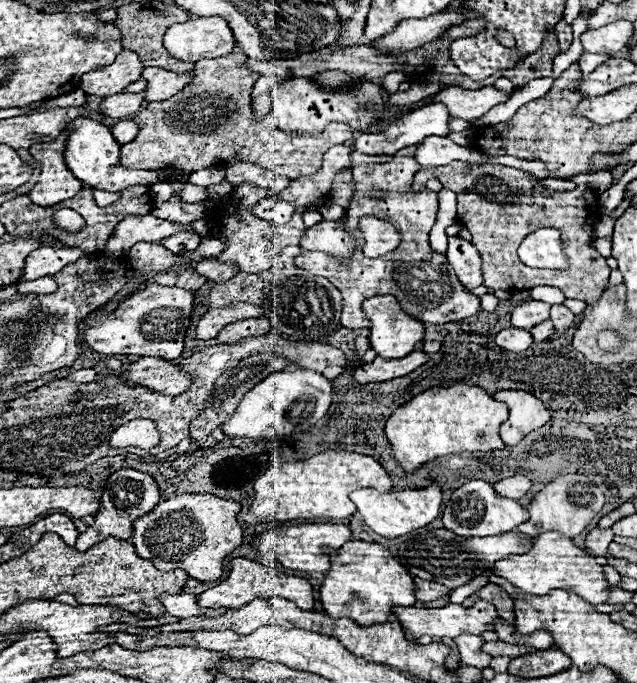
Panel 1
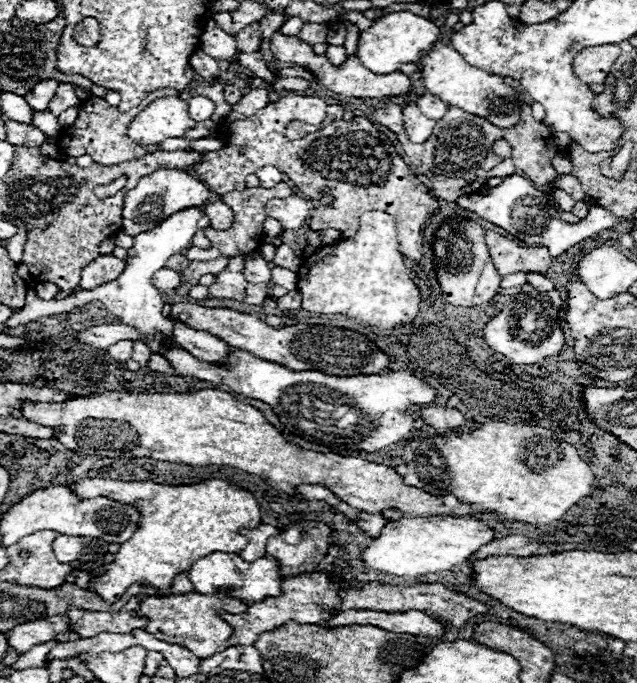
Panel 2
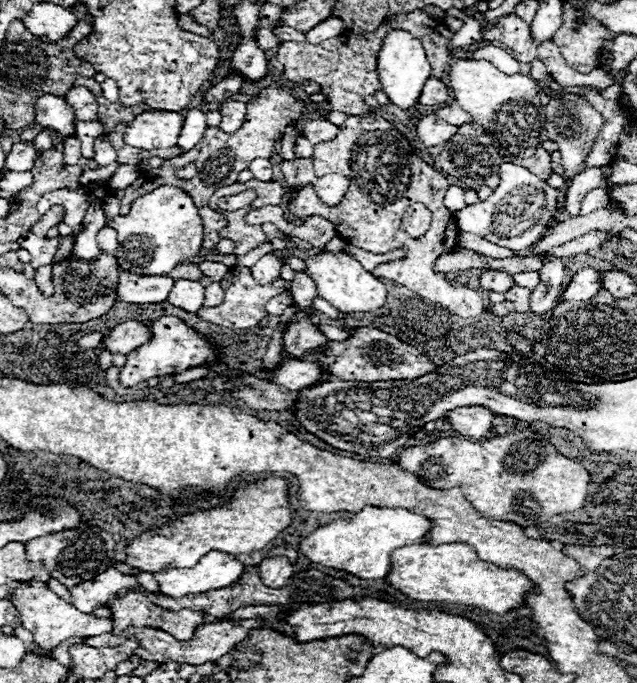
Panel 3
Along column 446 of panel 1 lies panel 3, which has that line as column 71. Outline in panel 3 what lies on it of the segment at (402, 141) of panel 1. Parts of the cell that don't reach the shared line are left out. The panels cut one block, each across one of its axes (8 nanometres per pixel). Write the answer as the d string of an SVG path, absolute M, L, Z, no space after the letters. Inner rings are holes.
M44 94L36 102L36 124L52 126L62 136L74 134L74 112L64 98Z

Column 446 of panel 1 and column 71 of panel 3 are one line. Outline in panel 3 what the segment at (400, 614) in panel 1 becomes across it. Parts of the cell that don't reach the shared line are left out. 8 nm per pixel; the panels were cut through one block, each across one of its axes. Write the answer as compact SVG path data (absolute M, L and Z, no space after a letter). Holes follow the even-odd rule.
M34 582L32 586L22 586L10 598L12 598L12 604L16 606L16 610L22 618L22 626L34 634L34 640L42 648L48 648L48 650L56 648L60 642L74 638L74 636L84 638L84 636L98 636L104 632L112 632L112 620L110 618L96 618L92 614L80 612L72 604L66 604L60 596L56 596L42 582Z

